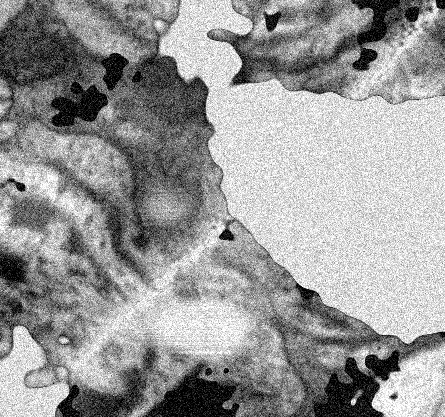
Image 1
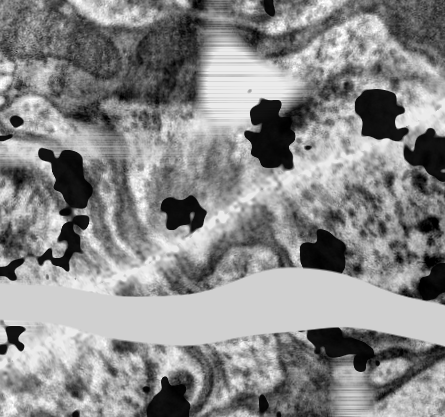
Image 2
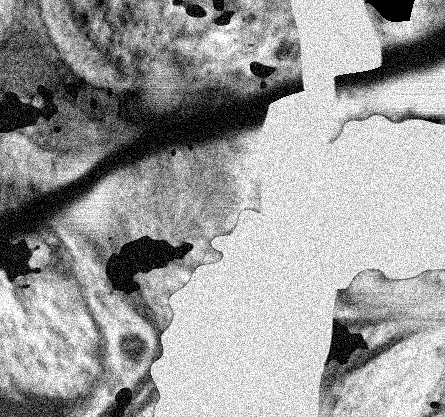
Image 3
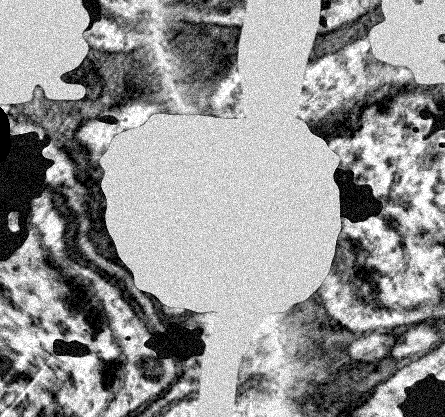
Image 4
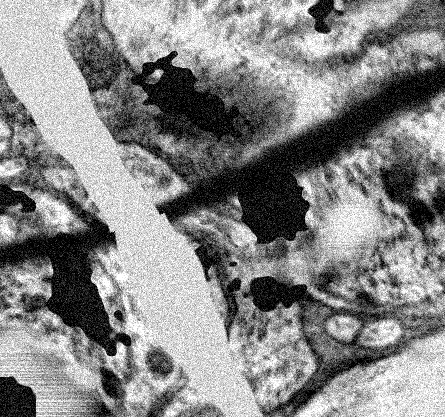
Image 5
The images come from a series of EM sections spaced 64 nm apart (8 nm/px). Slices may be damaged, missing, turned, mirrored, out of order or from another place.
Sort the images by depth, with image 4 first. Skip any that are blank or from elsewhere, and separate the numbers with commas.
4, 2, 3, 1, 5

